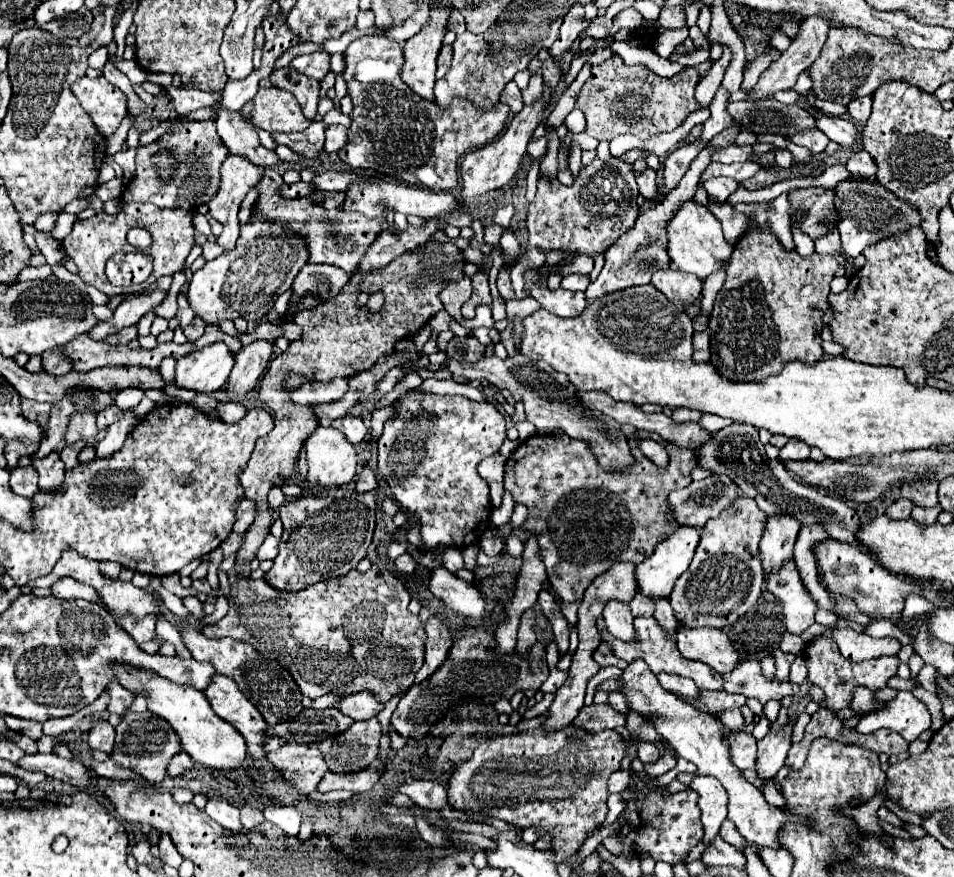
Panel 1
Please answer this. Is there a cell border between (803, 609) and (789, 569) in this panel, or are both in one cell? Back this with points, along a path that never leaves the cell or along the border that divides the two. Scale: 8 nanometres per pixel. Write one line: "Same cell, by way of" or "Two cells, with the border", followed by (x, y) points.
Same cell, by way of (796, 589)

